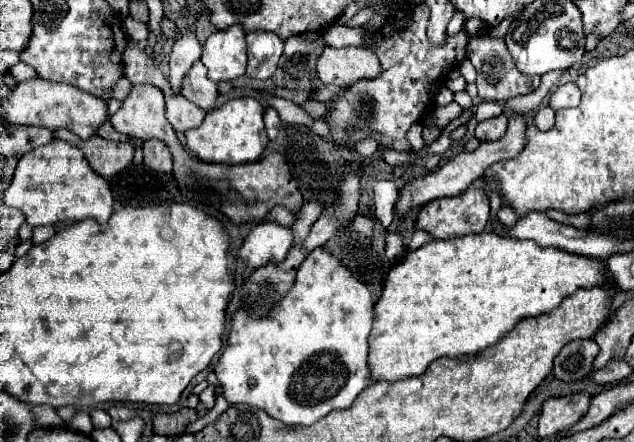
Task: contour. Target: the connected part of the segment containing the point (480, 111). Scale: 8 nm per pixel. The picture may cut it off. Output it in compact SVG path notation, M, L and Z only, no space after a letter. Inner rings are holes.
M482 101L475 108L474 118L480 122L489 118L489 114L502 114L503 107L502 104L495 103L494 101Z

